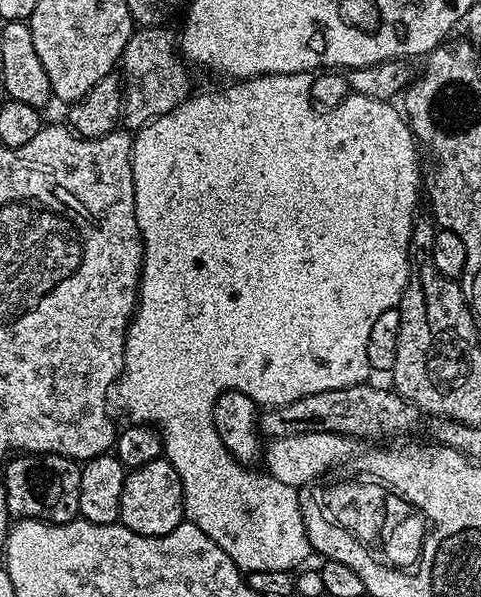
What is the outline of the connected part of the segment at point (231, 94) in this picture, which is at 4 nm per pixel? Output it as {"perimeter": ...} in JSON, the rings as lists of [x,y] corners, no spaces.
{"perimeter":[[[298,72],[297,74],[273,74],[272,76],[255,76],[251,80],[240,80],[238,82],[228,83],[228,88],[223,88],[220,92],[203,92],[200,96],[192,95],[183,104],[179,104],[175,109],[167,114],[162,114],[154,120],[149,120],[143,128],[134,133],[131,142],[131,169],[133,170],[133,194],[135,195],[135,213],[137,214],[137,226],[143,239],[143,271],[139,273],[139,291],[137,293],[137,303],[135,306],[135,315],[131,317],[131,324],[127,327],[127,341],[123,351],[123,374],[117,381],[117,393],[119,392],[119,404],[127,411],[127,420],[137,423],[154,426],[159,435],[163,438],[163,456],[177,470],[181,478],[183,487],[183,515],[192,524],[196,524],[244,573],[264,572],[265,570],[285,570],[290,572],[298,569],[300,566],[308,563],[307,555],[312,555],[313,549],[309,538],[305,534],[305,526],[301,518],[301,506],[299,505],[299,489],[293,486],[285,486],[285,482],[277,482],[277,478],[268,476],[266,471],[246,472],[244,465],[236,460],[231,452],[223,446],[221,438],[215,429],[215,419],[213,410],[217,398],[222,392],[236,391],[241,394],[249,394],[256,405],[274,406],[277,404],[288,404],[297,402],[297,398],[308,396],[309,394],[321,394],[325,390],[341,390],[354,384],[362,384],[368,379],[367,375],[372,375],[373,370],[369,366],[369,333],[377,323],[377,318],[385,314],[385,310],[399,307],[399,299],[403,297],[403,291],[407,285],[407,279],[411,276],[411,260],[407,257],[409,250],[409,238],[411,237],[411,228],[415,225],[417,213],[415,213],[415,203],[421,200],[421,176],[419,180],[419,156],[415,153],[417,141],[415,135],[411,133],[411,126],[407,123],[404,113],[400,111],[394,103],[386,100],[378,100],[373,97],[365,97],[356,94],[348,94],[341,106],[337,106],[328,112],[318,112],[311,108],[311,99],[309,90],[313,79],[310,72]]]}

